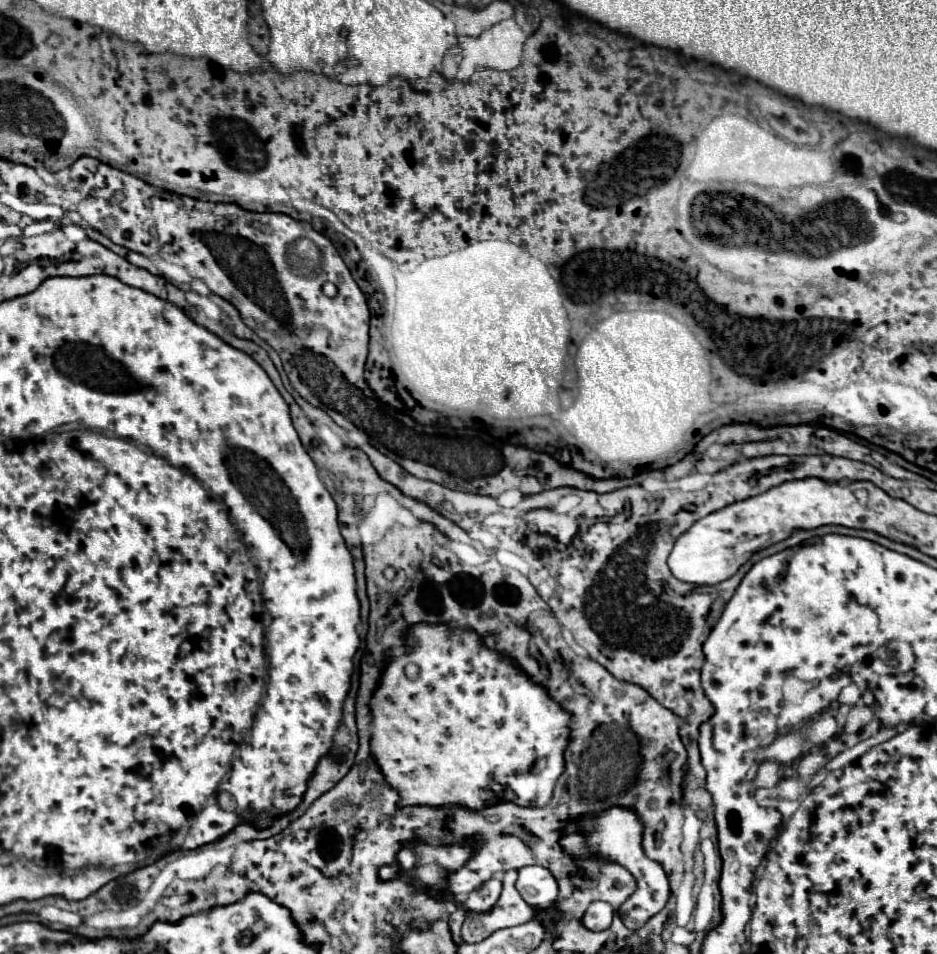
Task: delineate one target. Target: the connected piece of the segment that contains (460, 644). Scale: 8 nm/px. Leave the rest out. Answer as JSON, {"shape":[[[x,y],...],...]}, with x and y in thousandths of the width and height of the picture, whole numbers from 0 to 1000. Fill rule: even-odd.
{"shape":[[[440,656],[438,660],[438,681],[418,688],[403,723],[399,725],[395,734],[395,751],[397,751],[397,792],[401,795],[410,816],[427,830],[427,845],[461,845],[480,844],[486,838],[493,838],[493,843],[510,849],[519,841],[525,841],[525,834],[519,830],[521,822],[525,822],[525,828],[534,839],[544,839],[553,845],[566,845],[566,847],[578,847],[587,841],[590,834],[590,826],[600,811],[602,795],[600,788],[606,782],[606,748],[598,744],[598,740],[583,727],[578,719],[568,717],[542,690],[534,690],[529,683],[514,677],[514,673],[504,662],[493,660],[478,660],[478,656]]]}

